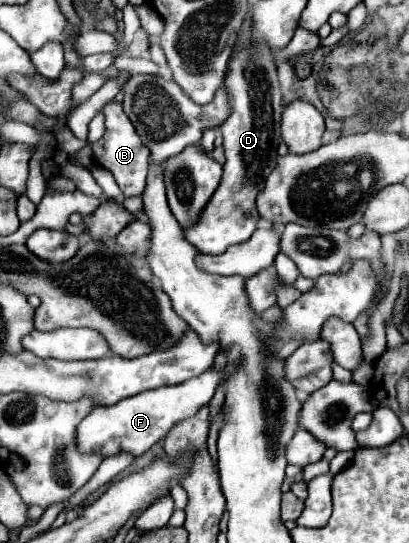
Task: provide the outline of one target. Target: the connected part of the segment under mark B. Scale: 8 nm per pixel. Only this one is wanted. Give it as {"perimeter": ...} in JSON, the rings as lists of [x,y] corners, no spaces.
{"perimeter":[[[109,102],[103,108],[103,114],[105,114],[107,130],[105,130],[105,136],[93,144],[95,164],[107,168],[113,174],[113,178],[119,184],[125,198],[141,196],[145,190],[145,178],[149,172],[149,148],[145,148],[145,144],[141,142],[141,136],[135,132],[135,128],[129,122],[129,118],[125,116],[121,104]]]}

